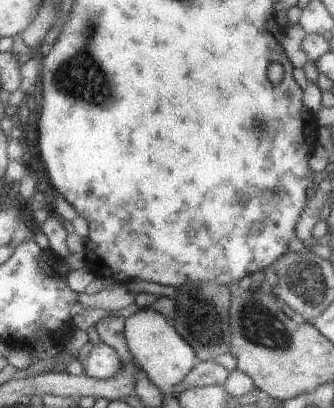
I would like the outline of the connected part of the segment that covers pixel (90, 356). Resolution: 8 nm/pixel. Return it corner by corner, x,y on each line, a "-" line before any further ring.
100,341
91,346
80,364
86,378
98,380
112,378
120,368
120,359
116,351

